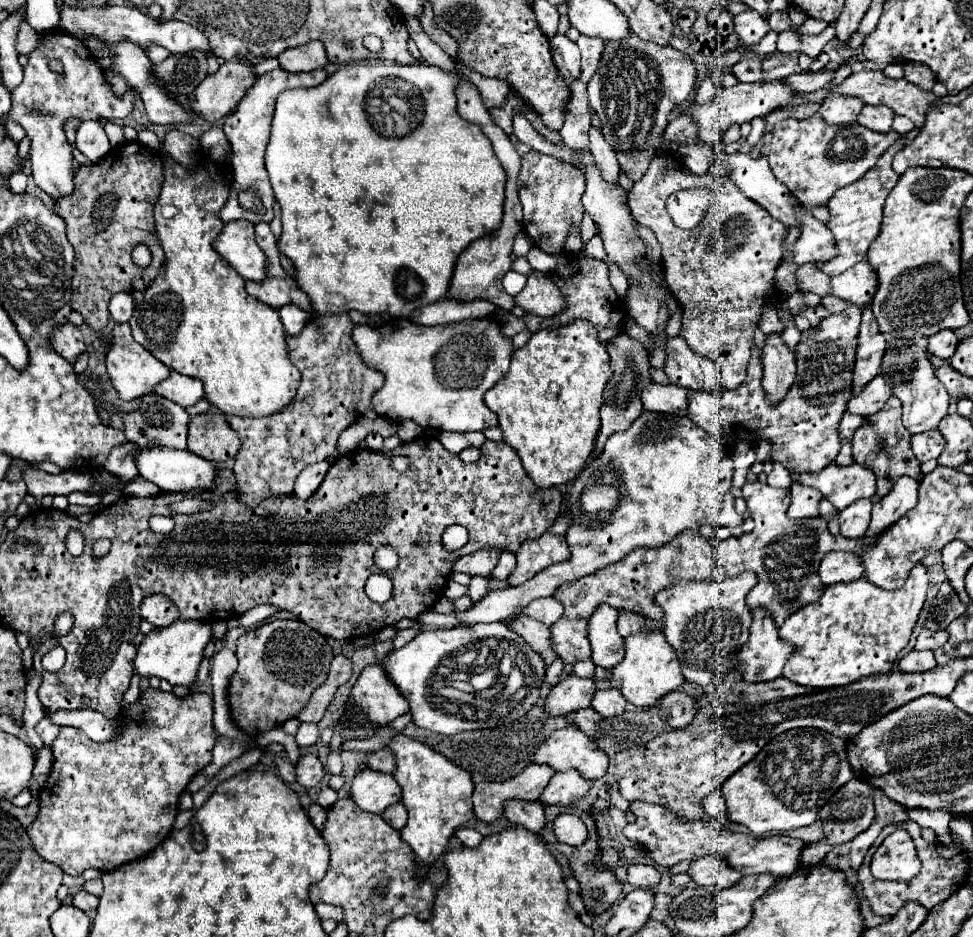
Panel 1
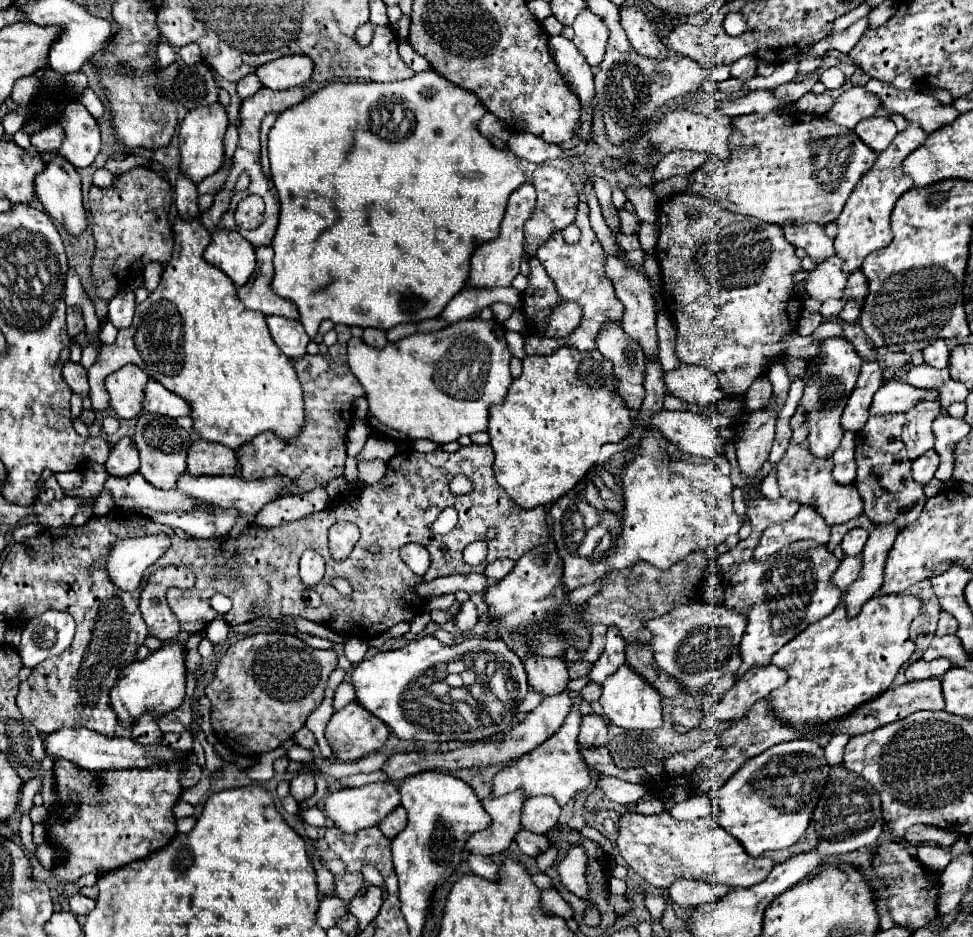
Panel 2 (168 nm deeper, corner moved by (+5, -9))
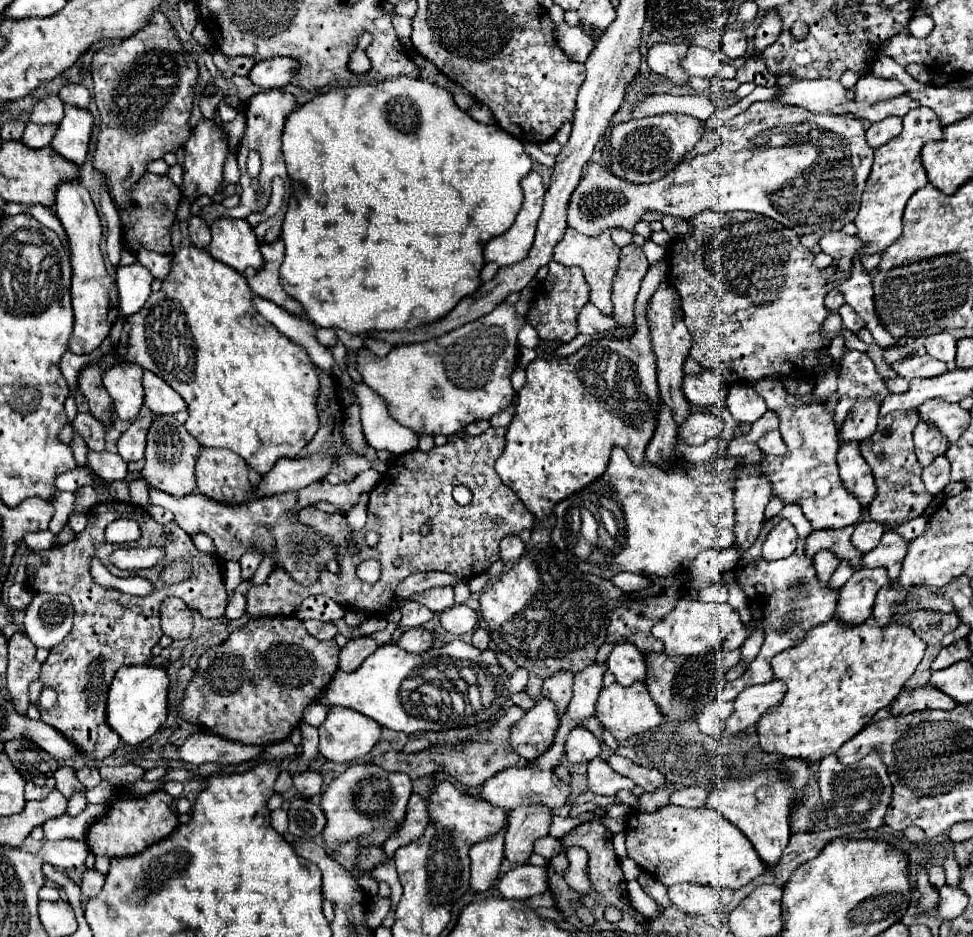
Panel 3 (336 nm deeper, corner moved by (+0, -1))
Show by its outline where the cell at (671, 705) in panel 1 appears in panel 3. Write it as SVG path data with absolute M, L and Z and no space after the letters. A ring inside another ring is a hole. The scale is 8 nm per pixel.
M715 699L697 715L695 721L703 733L719 739L725 731L725 721L731 715L731 711L733 711L733 703L725 703L723 699Z

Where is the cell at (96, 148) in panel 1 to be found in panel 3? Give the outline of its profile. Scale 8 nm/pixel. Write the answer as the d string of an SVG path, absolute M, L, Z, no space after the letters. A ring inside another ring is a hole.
M71 103L63 105L65 117L59 123L59 131L51 141L51 147L65 159L69 159L75 165L83 165L87 151L89 151L89 141L91 141L91 131L93 131L93 115L87 109L75 107Z

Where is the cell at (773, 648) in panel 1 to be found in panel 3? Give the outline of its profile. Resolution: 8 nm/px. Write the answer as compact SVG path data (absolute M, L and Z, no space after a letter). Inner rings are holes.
M777 679L765 685L751 685L749 689L741 691L733 701L735 711L727 721L727 733L735 735L745 731L749 725L755 725L769 707L779 705L783 695L785 695L785 683Z

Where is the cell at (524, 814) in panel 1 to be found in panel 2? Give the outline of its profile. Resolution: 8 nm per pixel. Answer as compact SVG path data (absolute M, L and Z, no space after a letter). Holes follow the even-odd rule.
M524 829L516 835L516 843L520 847L520 851L528 857L538 857L542 855L548 847L550 847L550 841L546 835L532 835L532 833L524 833Z

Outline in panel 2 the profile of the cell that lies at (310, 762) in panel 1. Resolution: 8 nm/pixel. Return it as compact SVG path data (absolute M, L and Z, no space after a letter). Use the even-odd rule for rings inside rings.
M300 771L292 781L290 781L290 795L296 799L296 801L304 801L304 799L310 799L316 791L316 783L314 783L314 777L310 771Z

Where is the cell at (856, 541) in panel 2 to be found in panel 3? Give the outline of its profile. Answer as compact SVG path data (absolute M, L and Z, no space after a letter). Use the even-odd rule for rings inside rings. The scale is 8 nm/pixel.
M859 521L855 525L855 533L851 537L853 547L857 551L861 551L861 553L867 553L867 551L877 547L877 543L879 543L883 533L885 533L883 525L877 525L875 521Z

